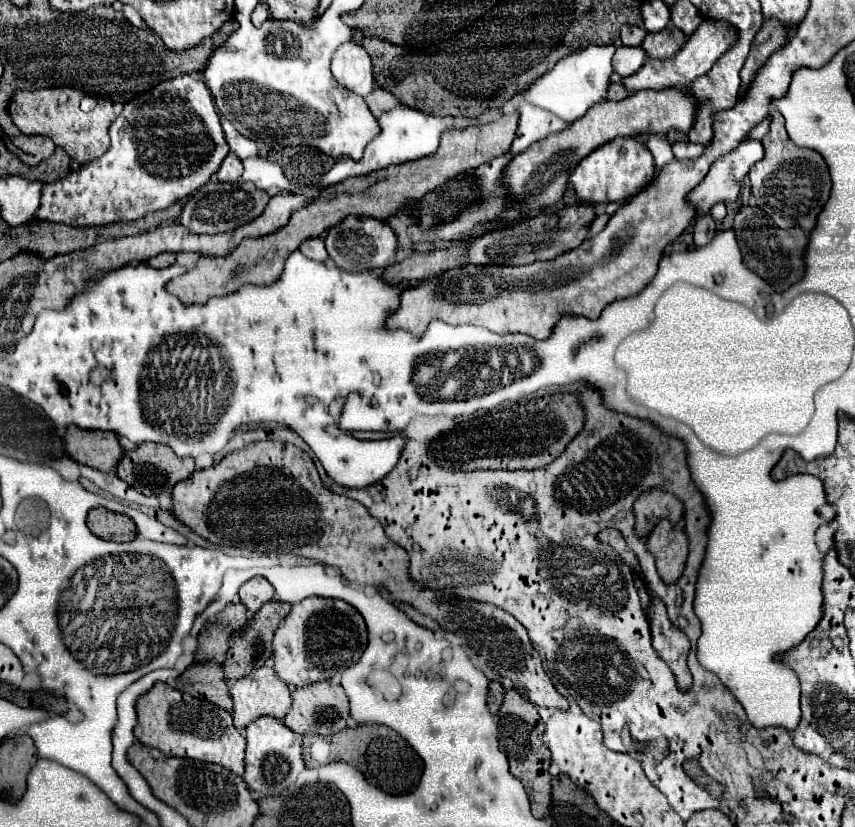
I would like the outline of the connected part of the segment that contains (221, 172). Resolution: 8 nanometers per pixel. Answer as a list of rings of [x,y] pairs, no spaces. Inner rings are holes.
[[[228,153],[226,159],[222,161],[216,177],[218,181],[226,181],[226,183],[236,183],[242,175],[242,161],[234,155],[234,153]]]

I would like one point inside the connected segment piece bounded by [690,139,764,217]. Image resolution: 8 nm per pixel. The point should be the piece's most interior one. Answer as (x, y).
(723, 182)

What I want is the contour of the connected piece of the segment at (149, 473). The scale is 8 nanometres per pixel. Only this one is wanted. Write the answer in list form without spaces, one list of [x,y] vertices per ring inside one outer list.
[[[140,443],[136,447],[136,451],[126,451],[116,467],[116,475],[124,483],[128,483],[130,487],[134,487],[136,491],[140,491],[144,495],[158,495],[158,493],[170,495],[172,487],[178,481],[188,479],[192,473],[194,473],[194,461],[190,457],[180,459],[174,455],[174,451],[170,447],[154,445],[154,443]]]

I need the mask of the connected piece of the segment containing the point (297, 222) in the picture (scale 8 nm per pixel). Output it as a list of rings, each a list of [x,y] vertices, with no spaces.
[[[506,113],[492,123],[446,131],[434,155],[418,159],[418,161],[410,161],[406,165],[392,165],[388,169],[372,173],[370,177],[346,179],[338,185],[326,187],[318,193],[314,201],[294,211],[290,215],[288,225],[284,225],[276,233],[270,233],[264,237],[248,237],[230,255],[224,255],[224,257],[200,257],[194,269],[172,279],[166,289],[170,289],[182,303],[206,303],[206,299],[210,297],[230,295],[248,283],[268,285],[280,277],[286,257],[294,253],[294,249],[298,249],[298,245],[306,237],[320,235],[322,231],[334,227],[338,221],[342,221],[342,217],[348,217],[348,215],[356,215],[356,217],[368,215],[374,219],[388,221],[400,209],[410,205],[410,201],[414,203],[420,201],[428,191],[434,191],[436,187],[456,177],[458,173],[476,169],[478,165],[498,155],[504,155],[516,137],[516,129],[518,129],[518,113]]]

